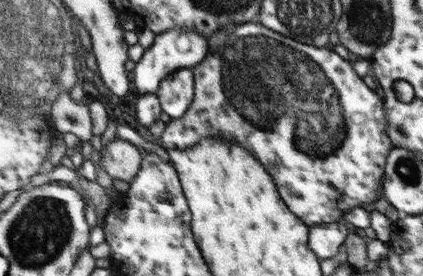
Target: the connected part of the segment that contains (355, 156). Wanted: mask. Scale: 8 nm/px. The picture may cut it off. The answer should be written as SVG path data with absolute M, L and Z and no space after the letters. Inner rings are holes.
M257 20L240 23L233 26L233 29L234 31L210 56L191 68L193 72L193 97L190 106L187 106L186 112L183 112L182 116L170 119L165 124L160 137L156 140L159 146L165 150L186 150L193 148L197 142L207 136L233 140L238 146L244 146L244 150L255 155L255 159L264 167L264 171L267 171L268 175L272 174L272 183L276 182L276 186L280 186L280 194L284 194L283 202L288 202L288 211L300 218L308 226L308 229L336 222L352 206L364 208L362 204L378 201L383 194L381 181L383 180L387 154L393 147L391 139L387 137L386 133L387 119L386 112L382 108L382 100L358 78L358 75L350 68L350 64L346 60L342 60L340 56L336 56L334 52L330 52L330 48L326 50L326 48L316 48L316 46L307 43L296 42L295 39L288 38L286 35L268 30ZM276 112L278 114L284 112L284 120L280 120L280 124L276 124L276 120L278 120L278 118L274 118Z

